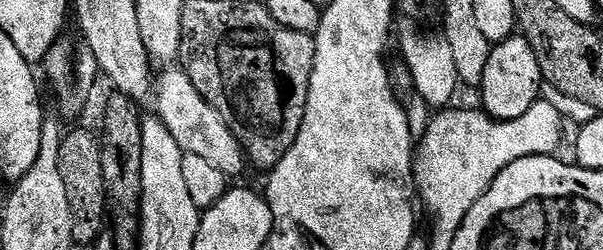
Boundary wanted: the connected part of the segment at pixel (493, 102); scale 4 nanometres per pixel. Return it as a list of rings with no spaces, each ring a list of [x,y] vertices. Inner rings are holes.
[[[512,35],[496,42],[485,65],[484,78],[479,86],[481,107],[497,121],[520,118],[542,96],[543,76],[537,62],[537,55],[529,41],[522,35]]]

